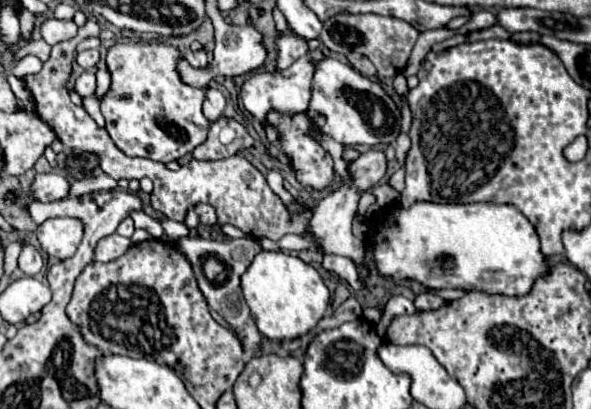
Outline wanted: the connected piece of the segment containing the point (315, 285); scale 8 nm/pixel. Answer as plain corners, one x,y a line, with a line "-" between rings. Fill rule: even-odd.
260,251
242,273
240,287
258,331
272,341
306,335
324,317
330,303
330,291
320,273
284,251

